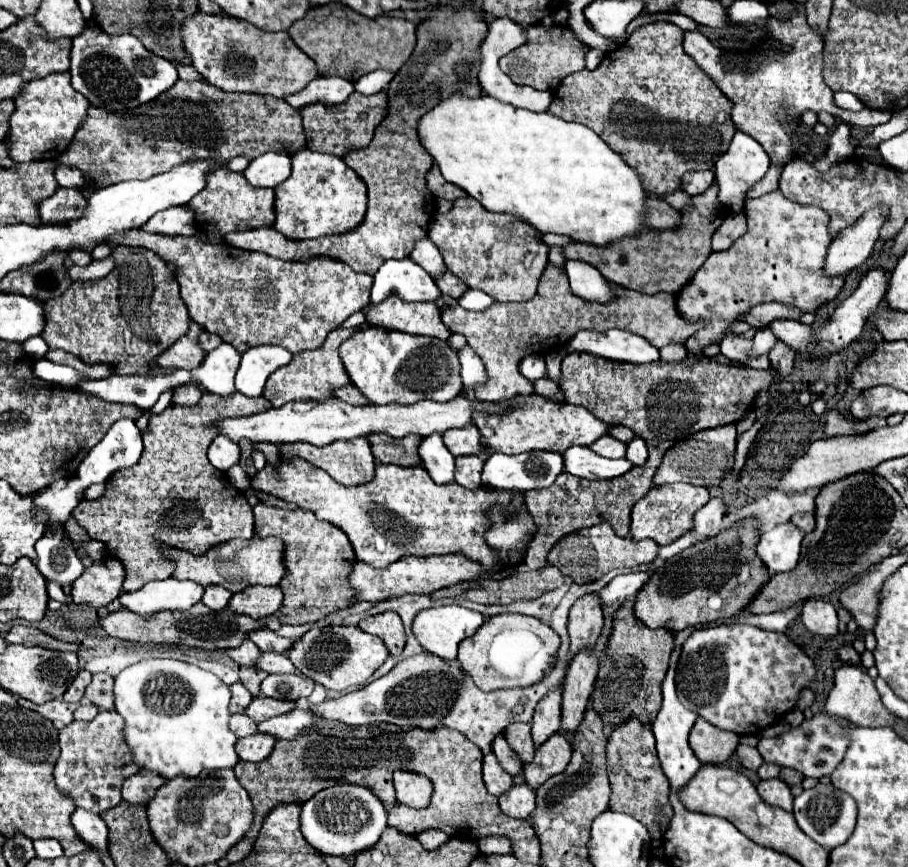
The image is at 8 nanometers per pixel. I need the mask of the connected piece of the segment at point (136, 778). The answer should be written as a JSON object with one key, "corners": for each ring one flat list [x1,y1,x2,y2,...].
{"corners":[[153,772,133,774,123,782,121,796,129,804,143,804,145,806,155,796,155,792,161,784,165,784,165,780]]}

